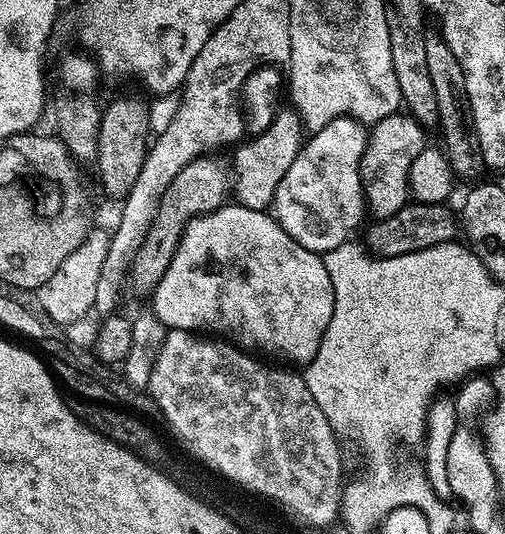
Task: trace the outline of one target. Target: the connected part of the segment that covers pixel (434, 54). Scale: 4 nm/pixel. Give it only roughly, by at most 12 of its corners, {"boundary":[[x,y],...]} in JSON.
{"boundary":[[426,33],[445,158],[458,179],[487,167],[471,125],[465,73]]}

